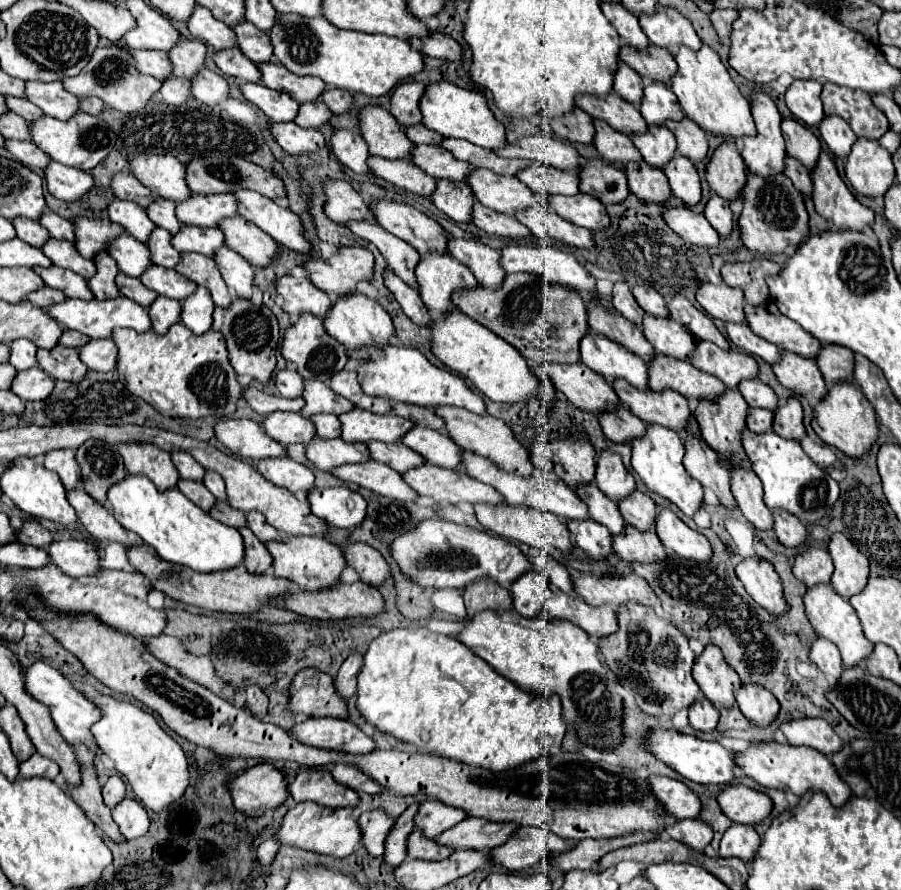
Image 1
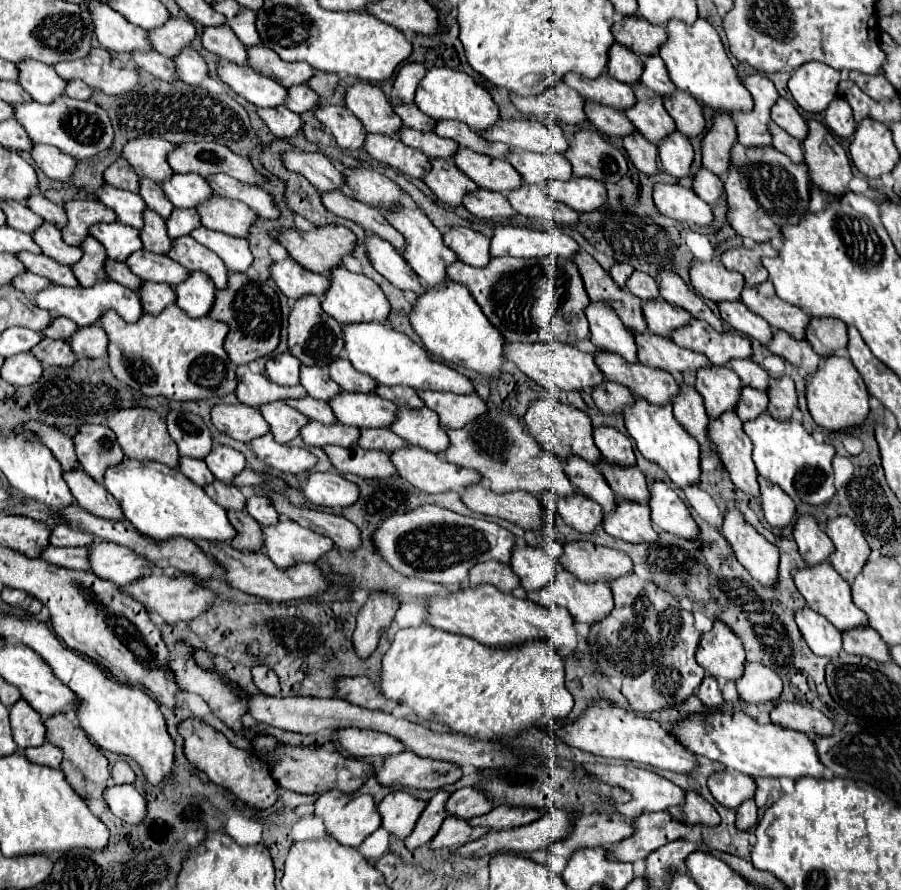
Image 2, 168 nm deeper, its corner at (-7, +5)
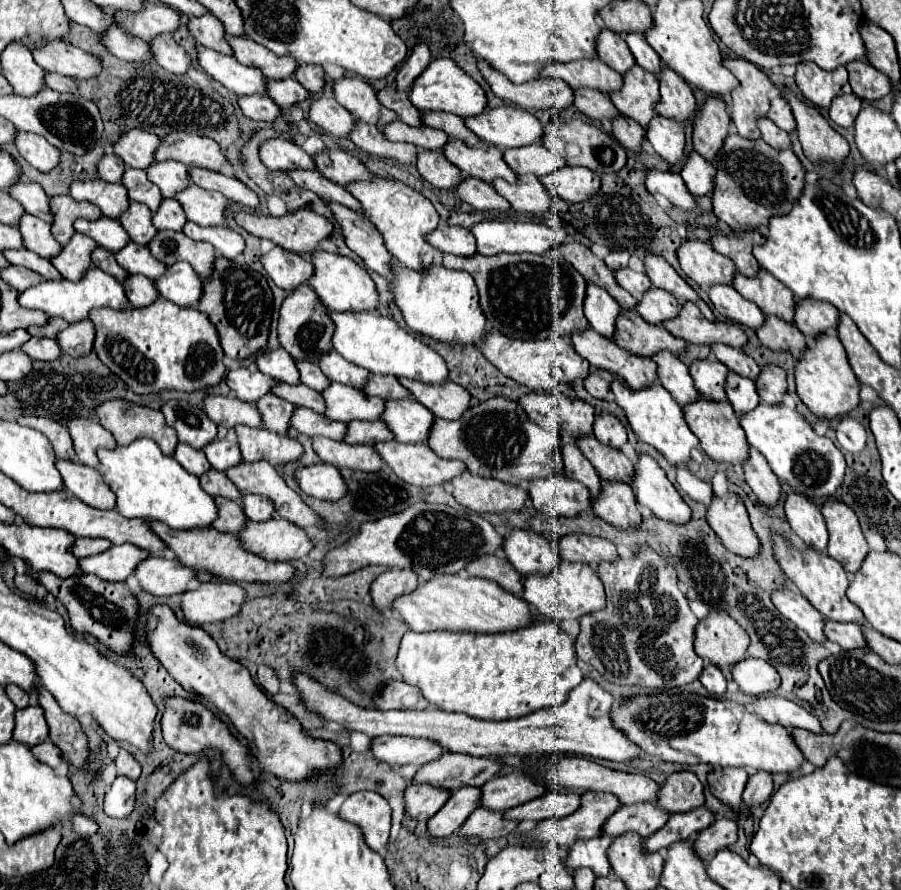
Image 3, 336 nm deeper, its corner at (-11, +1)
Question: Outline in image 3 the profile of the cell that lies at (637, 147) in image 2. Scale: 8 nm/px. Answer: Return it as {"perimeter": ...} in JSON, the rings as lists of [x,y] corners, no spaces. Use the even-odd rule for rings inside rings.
{"perimeter":[[[620,116],[612,120],[612,134],[616,136],[616,140],[630,150],[640,150],[640,144],[644,140],[644,128],[640,124],[636,124],[632,118],[628,116]]]}

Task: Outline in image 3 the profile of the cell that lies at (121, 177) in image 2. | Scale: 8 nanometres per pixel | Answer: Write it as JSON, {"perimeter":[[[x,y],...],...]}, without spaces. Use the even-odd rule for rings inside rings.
{"perimeter":[[[104,154],[98,162],[98,176],[108,180],[108,182],[120,182],[122,174],[124,174],[124,162],[120,156],[116,154]]]}

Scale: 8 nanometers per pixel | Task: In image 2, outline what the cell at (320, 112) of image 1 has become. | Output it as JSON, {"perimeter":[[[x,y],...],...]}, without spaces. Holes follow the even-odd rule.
{"perimeter":[[[308,84],[292,86],[292,88],[288,90],[286,108],[290,108],[290,110],[296,112],[296,114],[304,114],[304,112],[308,112],[308,110],[314,110],[318,104],[320,104],[320,96],[318,96]]]}

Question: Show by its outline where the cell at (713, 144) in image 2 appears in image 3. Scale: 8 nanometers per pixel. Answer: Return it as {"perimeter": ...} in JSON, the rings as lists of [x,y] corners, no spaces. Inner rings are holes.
{"perimeter":[[[708,96],[698,116],[700,118],[694,120],[692,124],[694,126],[694,132],[692,132],[694,150],[706,160],[714,160],[716,152],[724,144],[724,138],[728,136],[730,116],[726,112],[726,104],[720,98]]]}

